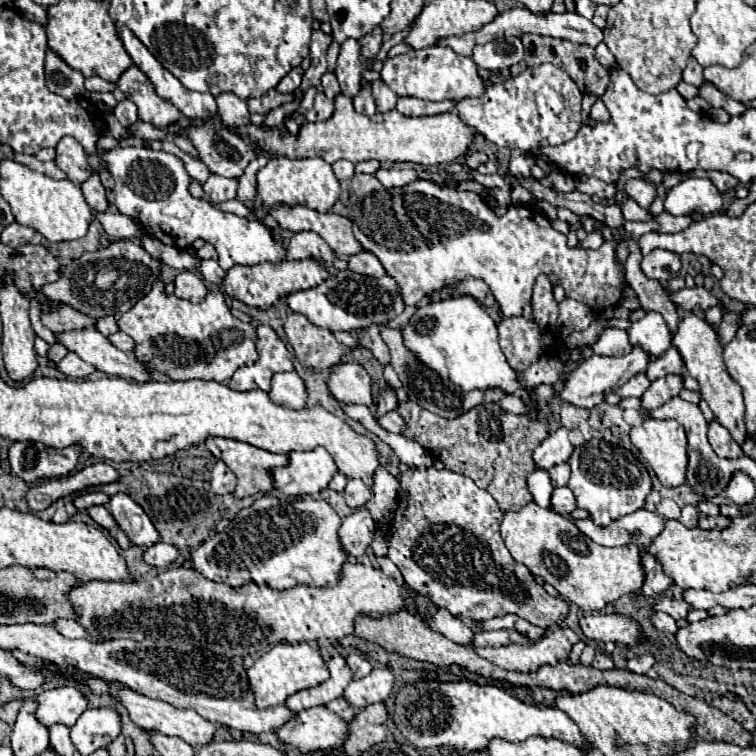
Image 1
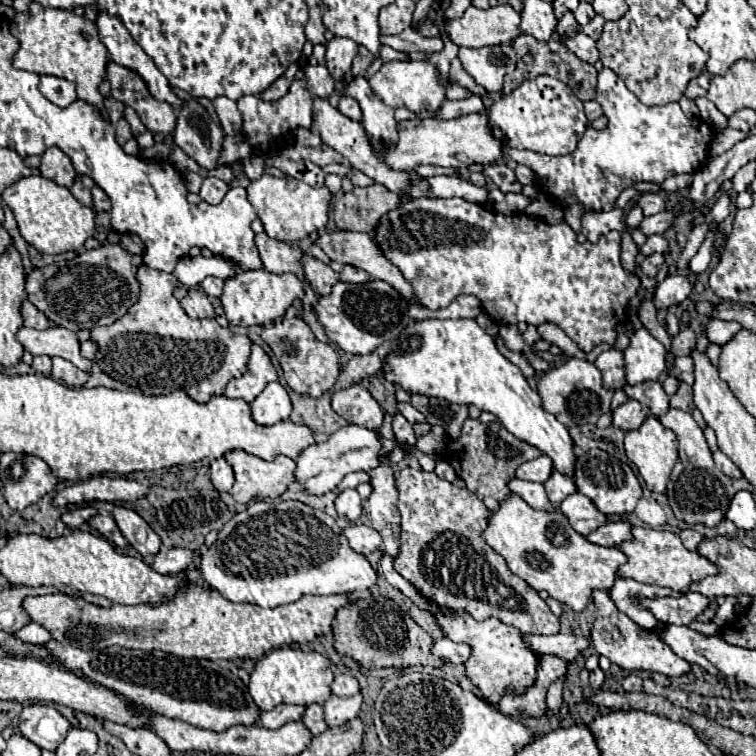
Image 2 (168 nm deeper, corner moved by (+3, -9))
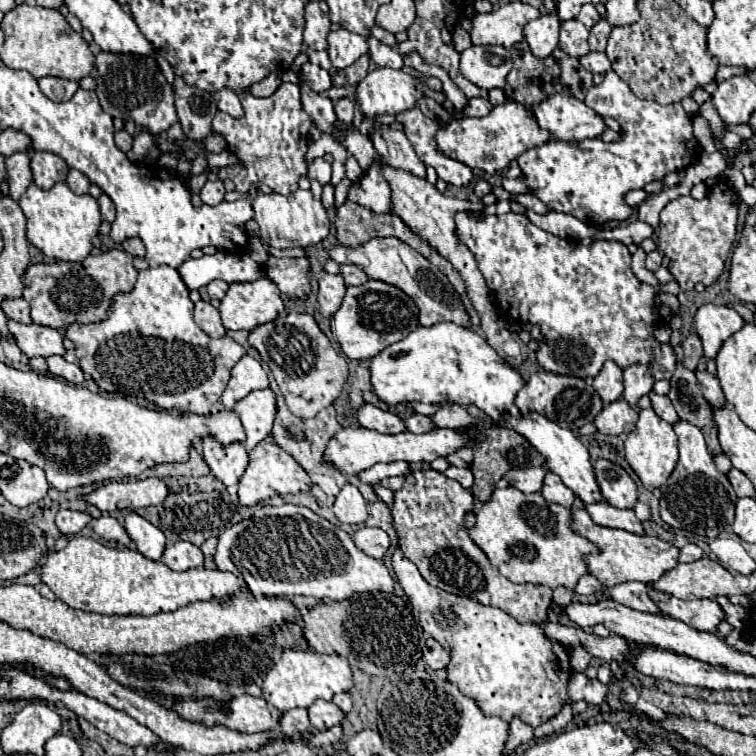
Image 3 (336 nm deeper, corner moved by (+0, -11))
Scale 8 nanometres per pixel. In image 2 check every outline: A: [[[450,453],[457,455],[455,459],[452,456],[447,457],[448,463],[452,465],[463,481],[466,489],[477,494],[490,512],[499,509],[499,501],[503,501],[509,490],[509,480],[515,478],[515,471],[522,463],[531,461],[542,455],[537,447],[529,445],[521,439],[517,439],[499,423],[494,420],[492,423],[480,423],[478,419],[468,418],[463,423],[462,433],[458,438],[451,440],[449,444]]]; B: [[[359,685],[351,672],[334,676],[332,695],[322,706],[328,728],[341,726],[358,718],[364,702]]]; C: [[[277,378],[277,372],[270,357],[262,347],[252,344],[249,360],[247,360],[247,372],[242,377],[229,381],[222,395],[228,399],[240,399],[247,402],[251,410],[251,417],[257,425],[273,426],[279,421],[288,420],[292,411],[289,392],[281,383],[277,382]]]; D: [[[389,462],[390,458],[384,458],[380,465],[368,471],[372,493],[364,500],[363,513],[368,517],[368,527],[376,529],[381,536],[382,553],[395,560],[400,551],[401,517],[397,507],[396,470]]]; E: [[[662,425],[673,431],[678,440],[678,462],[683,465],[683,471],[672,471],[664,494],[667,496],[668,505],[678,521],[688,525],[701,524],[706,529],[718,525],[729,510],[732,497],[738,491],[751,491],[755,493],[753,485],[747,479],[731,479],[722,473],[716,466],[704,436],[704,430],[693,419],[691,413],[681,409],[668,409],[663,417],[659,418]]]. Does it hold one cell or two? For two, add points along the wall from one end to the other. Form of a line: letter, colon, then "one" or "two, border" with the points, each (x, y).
A: one
B: two, border (360, 692), (346, 697), (332, 694)
C: two, border (276, 382), (269, 382), (253, 400), (247, 403)
D: one
E: one

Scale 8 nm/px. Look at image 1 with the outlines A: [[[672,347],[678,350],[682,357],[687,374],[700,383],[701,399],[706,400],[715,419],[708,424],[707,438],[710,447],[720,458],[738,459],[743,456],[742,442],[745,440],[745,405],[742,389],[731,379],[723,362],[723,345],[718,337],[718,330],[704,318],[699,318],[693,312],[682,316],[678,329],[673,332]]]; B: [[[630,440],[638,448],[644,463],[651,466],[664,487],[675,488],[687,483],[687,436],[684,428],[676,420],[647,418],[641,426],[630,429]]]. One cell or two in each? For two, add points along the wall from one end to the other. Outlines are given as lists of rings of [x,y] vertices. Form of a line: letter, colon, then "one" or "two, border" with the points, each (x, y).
A: two, border (714, 419), (719, 421), (729, 431), (731, 437), (739, 445)
B: one

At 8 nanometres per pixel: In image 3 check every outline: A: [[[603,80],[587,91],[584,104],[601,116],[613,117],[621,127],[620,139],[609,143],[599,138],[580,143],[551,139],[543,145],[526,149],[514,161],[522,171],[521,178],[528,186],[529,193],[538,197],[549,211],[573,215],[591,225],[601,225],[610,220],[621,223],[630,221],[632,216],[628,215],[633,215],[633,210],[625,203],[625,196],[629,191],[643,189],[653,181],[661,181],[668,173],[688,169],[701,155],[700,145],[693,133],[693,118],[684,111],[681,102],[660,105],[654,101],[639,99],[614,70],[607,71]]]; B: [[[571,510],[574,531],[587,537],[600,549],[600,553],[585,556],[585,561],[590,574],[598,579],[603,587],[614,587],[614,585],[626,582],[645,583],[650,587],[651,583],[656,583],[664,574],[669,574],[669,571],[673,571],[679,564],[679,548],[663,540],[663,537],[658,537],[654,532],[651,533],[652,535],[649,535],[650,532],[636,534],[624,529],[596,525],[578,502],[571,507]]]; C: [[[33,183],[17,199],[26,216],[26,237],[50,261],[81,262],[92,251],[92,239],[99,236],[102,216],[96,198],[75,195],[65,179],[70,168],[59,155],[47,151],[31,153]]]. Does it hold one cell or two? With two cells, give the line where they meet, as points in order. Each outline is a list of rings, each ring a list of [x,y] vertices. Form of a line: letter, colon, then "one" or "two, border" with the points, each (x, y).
A: one
B: one
C: two, border (33, 182), (45, 189), (50, 188), (56, 182), (64, 182)

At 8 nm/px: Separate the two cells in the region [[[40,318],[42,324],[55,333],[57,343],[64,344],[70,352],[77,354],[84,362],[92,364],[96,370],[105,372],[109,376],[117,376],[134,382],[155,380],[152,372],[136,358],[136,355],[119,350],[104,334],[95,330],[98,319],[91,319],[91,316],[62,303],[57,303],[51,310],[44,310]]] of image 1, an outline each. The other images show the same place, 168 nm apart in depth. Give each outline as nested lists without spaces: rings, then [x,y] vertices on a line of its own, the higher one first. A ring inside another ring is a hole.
[[[57,303],[51,310],[44,310],[40,318],[42,324],[54,333],[68,332],[73,329],[96,329],[98,322],[98,319],[91,319],[91,316],[62,303]]]
[[[94,328],[55,333],[55,339],[84,362],[92,364],[96,370],[109,376],[134,382],[155,380],[152,372],[136,358],[136,355],[119,350],[104,334]]]

